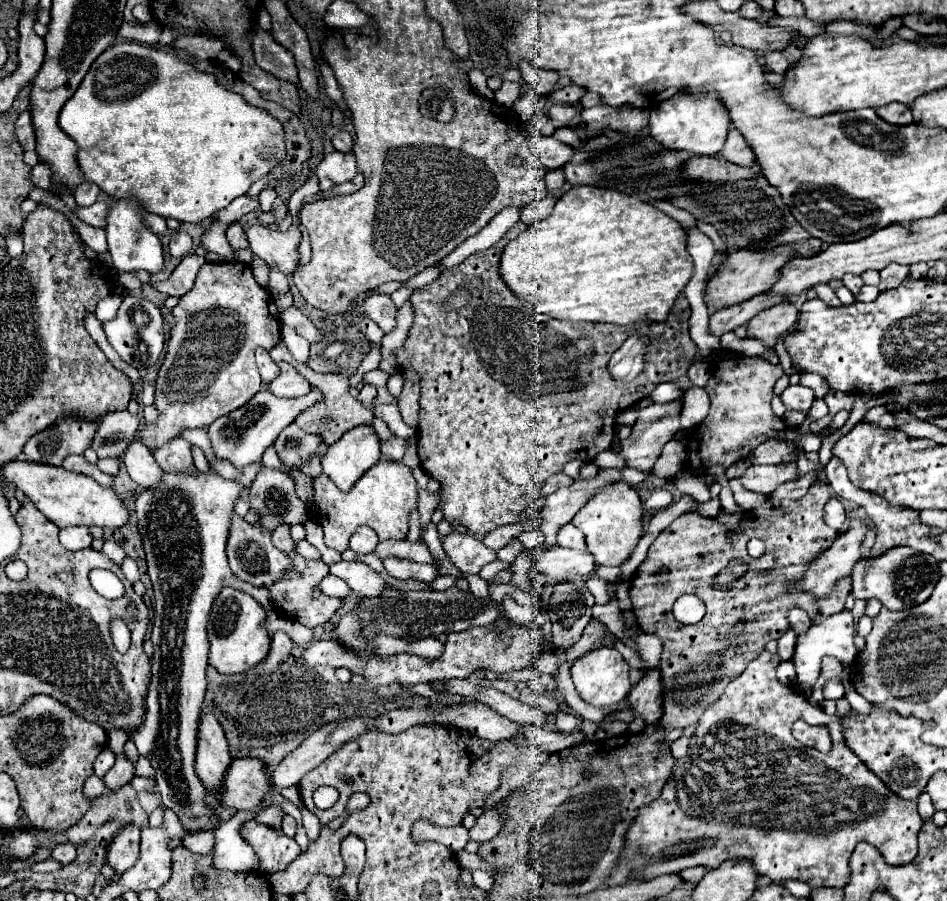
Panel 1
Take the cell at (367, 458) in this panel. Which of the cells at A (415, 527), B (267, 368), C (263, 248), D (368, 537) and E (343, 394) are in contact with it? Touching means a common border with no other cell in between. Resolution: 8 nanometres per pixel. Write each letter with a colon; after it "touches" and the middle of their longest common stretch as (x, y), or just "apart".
A: apart
B: apart
C: apart
D: apart
E: touches (347, 432)

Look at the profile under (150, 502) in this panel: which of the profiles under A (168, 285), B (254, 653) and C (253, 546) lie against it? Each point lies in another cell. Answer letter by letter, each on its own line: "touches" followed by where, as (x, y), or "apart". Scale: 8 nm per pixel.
A: apart
B: touches (211, 608)
C: touches (229, 564)

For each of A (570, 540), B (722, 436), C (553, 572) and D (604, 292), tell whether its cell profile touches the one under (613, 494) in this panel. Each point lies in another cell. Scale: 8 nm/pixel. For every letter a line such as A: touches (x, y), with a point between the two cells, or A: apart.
A: touches (581, 531)
B: apart
C: touches (593, 557)
D: apart

